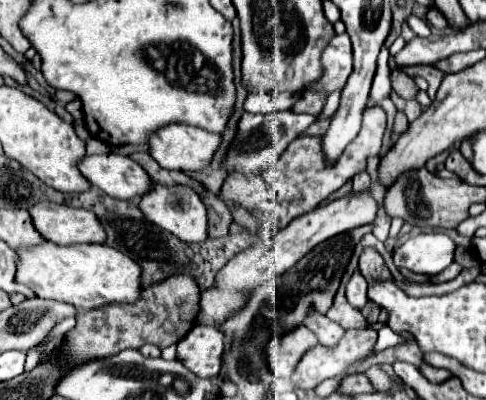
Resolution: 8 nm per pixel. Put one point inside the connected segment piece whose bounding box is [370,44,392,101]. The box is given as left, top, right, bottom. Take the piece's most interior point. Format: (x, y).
(381, 89)

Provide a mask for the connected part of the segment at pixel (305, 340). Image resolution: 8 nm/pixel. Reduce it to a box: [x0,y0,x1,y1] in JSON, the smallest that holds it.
[266,325,318,377]

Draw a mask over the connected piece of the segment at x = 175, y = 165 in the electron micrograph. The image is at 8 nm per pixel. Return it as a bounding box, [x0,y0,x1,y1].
[148,123,220,173]

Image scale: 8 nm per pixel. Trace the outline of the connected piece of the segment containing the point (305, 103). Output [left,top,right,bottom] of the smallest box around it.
[292,91,326,115]

